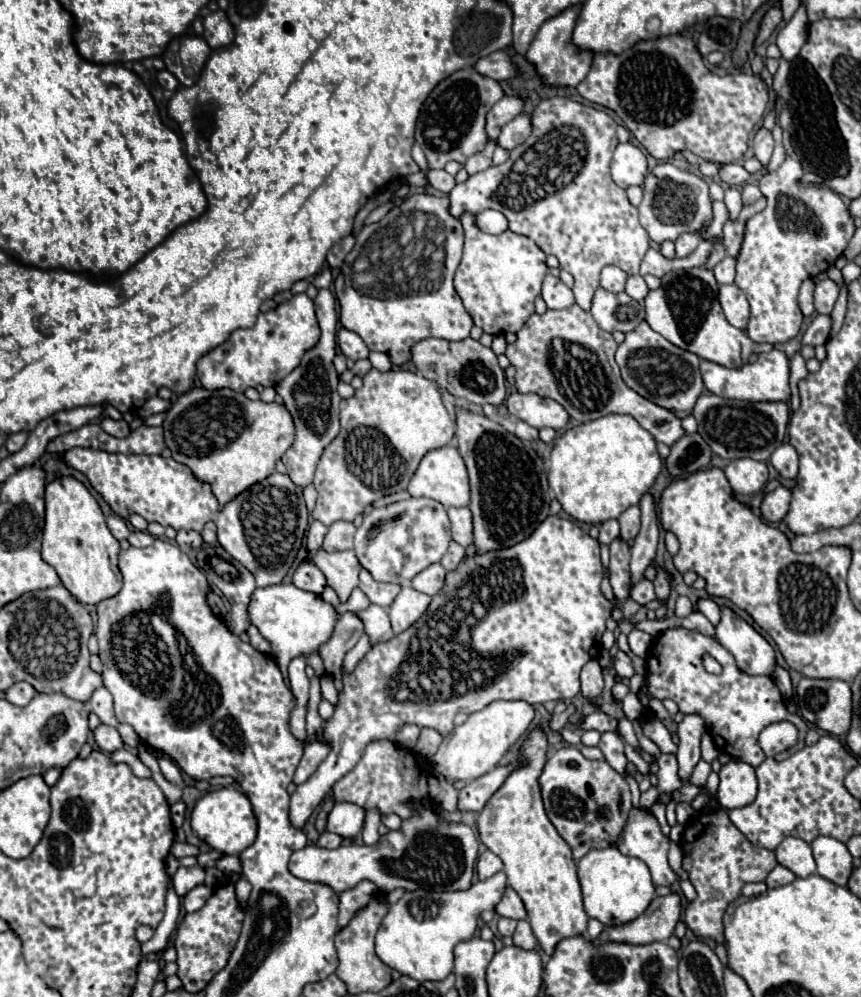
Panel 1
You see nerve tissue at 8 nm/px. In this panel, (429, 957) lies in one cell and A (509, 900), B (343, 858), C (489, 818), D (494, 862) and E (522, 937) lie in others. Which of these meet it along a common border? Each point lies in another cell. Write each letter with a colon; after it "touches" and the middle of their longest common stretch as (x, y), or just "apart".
A: touches (500, 898)
B: touches (439, 891)
C: touches (506, 877)
D: touches (490, 876)
E: apart

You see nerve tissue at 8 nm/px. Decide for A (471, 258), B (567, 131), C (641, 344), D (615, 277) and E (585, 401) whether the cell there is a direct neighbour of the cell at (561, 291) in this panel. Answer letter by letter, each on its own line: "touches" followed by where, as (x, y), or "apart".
A: touches (542, 282)
B: touches (573, 294)
C: apart
D: apart
E: touches (562, 308)

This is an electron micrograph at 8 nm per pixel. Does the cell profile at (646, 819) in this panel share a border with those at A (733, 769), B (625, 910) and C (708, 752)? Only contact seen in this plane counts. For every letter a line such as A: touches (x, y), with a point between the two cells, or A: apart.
A: apart
B: touches (637, 858)
C: apart

